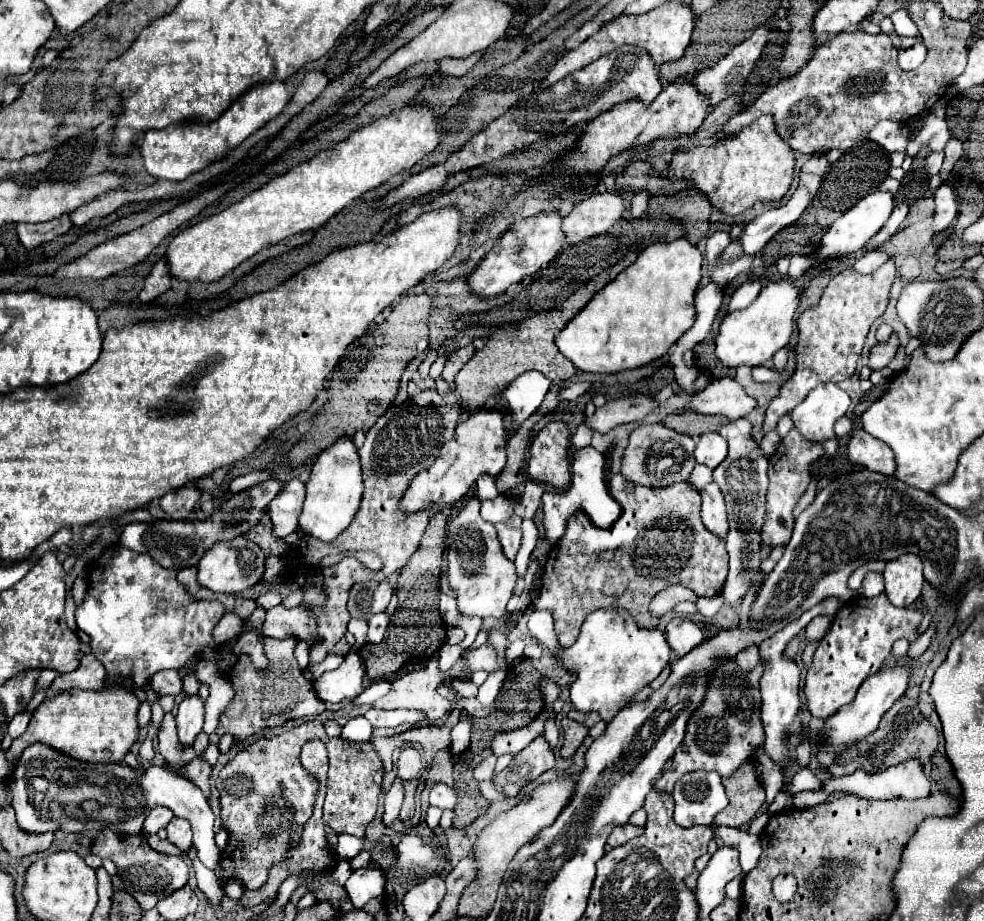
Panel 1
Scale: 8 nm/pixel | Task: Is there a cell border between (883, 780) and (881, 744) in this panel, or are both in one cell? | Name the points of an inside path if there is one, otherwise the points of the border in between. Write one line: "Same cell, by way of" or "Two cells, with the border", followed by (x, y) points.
Two cells, with the border (844, 776), (853, 773), (856, 769), (865, 769), (870, 773), (885, 771), (888, 767), (893, 767), (915, 758), (922, 765)

